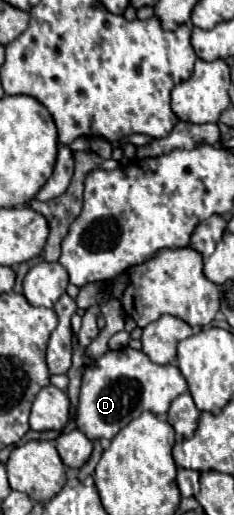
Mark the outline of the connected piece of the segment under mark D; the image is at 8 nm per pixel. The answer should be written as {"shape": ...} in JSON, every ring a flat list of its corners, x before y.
{"shape":[[129,346,121,350,111,350,95,360,91,366,87,366,83,374,77,428,89,440,111,440,143,410,149,410,153,414,165,414,171,402,183,392,187,392,187,382,175,364,155,364,149,360,147,354]]}

